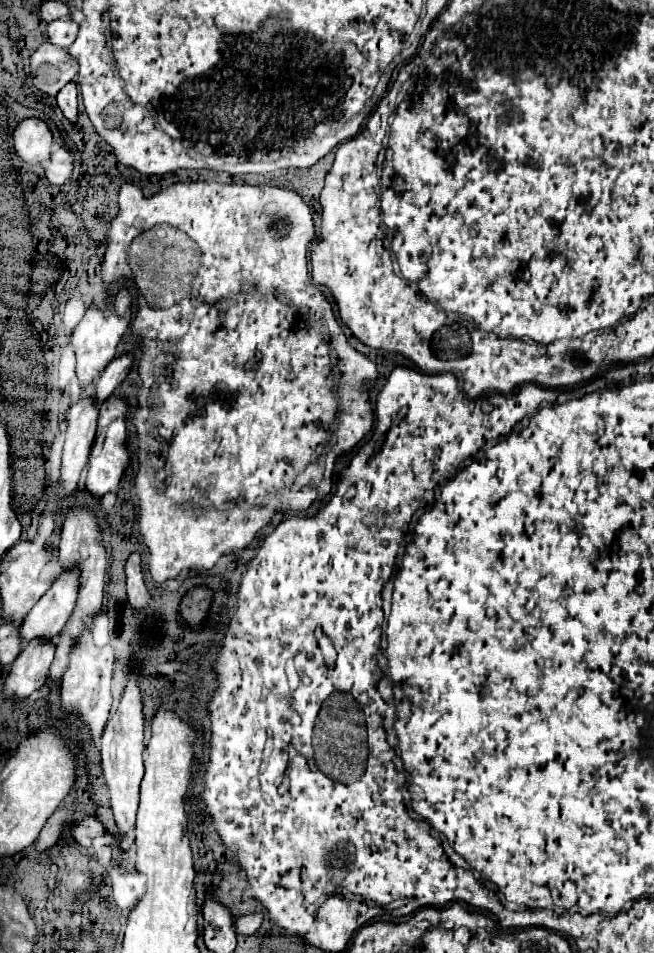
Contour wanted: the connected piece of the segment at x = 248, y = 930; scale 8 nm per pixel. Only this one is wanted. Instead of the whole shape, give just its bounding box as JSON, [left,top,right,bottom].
[234,914,262,936]

